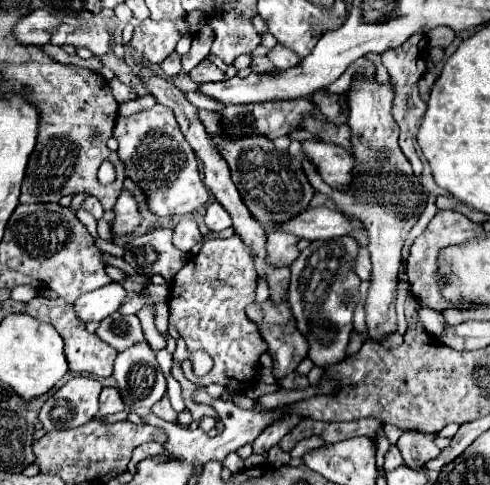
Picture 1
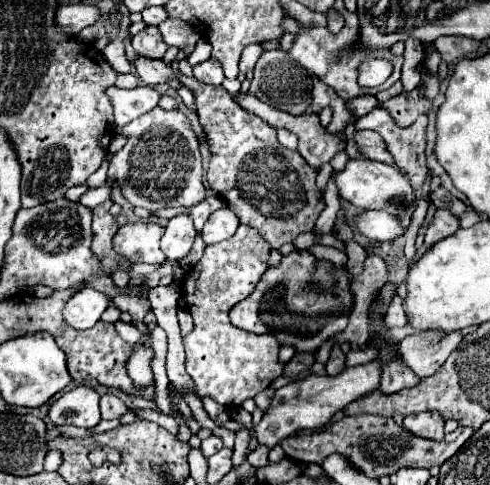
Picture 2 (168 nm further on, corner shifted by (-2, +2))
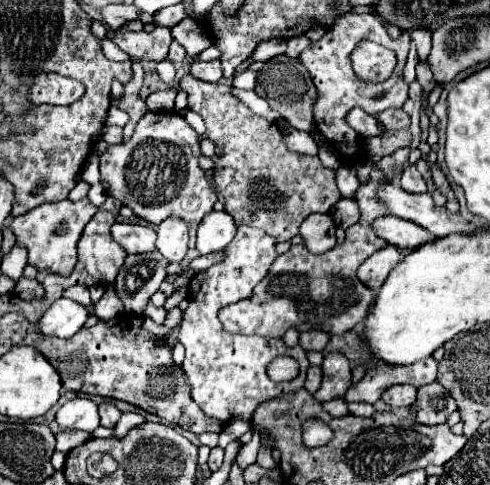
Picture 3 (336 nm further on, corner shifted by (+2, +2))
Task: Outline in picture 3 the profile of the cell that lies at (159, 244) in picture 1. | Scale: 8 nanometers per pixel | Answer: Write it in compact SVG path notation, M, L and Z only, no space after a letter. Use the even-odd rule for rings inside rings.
M114 223L112 225L114 241L128 253L150 253L154 251L156 231L148 225L132 225L132 223Z

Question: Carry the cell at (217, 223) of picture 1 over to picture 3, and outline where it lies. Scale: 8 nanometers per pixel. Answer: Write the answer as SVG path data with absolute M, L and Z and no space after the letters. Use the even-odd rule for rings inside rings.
M210 211L198 225L196 249L200 251L200 255L222 251L232 241L234 233L236 233L236 225L230 213Z

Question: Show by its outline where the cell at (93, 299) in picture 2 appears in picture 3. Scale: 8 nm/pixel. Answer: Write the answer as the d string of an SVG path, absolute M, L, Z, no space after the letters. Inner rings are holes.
M60 297L50 305L50 309L42 315L38 329L44 335L56 335L56 337L72 337L76 331L80 331L88 319L88 309L74 301Z

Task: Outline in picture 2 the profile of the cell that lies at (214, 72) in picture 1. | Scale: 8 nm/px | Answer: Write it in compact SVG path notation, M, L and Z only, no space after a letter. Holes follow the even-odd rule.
M208 59L200 65L194 67L194 77L202 83L210 83L210 85L222 85L224 81L224 73L222 73L222 65L218 65L218 61Z

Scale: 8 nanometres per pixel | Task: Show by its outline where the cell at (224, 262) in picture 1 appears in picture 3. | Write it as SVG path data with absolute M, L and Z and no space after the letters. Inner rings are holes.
M238 227L236 237L224 247L224 259L208 269L204 269L198 275L198 289L192 291L190 305L184 311L182 329L178 341L186 349L186 357L182 361L182 371L186 375L186 381L190 385L192 399L200 405L200 409L222 421L234 421L234 419L250 419L254 409L260 401L278 397L278 393L288 393L290 389L300 389L306 379L308 359L300 345L294 349L288 349L282 339L272 337L260 337L260 335L232 335L222 329L222 323L218 319L218 311L224 305L236 303L238 299L250 297L254 285L266 277L276 251L276 241L266 235L262 229L256 227ZM288 355L298 361L300 373L288 383L274 383L268 377L268 365L280 357Z

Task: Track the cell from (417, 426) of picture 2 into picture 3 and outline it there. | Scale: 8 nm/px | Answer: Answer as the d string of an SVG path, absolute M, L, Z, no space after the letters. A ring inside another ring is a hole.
M436 381L418 387L418 399L414 405L418 409L416 421L422 425L440 425L452 411L456 411L454 399Z

